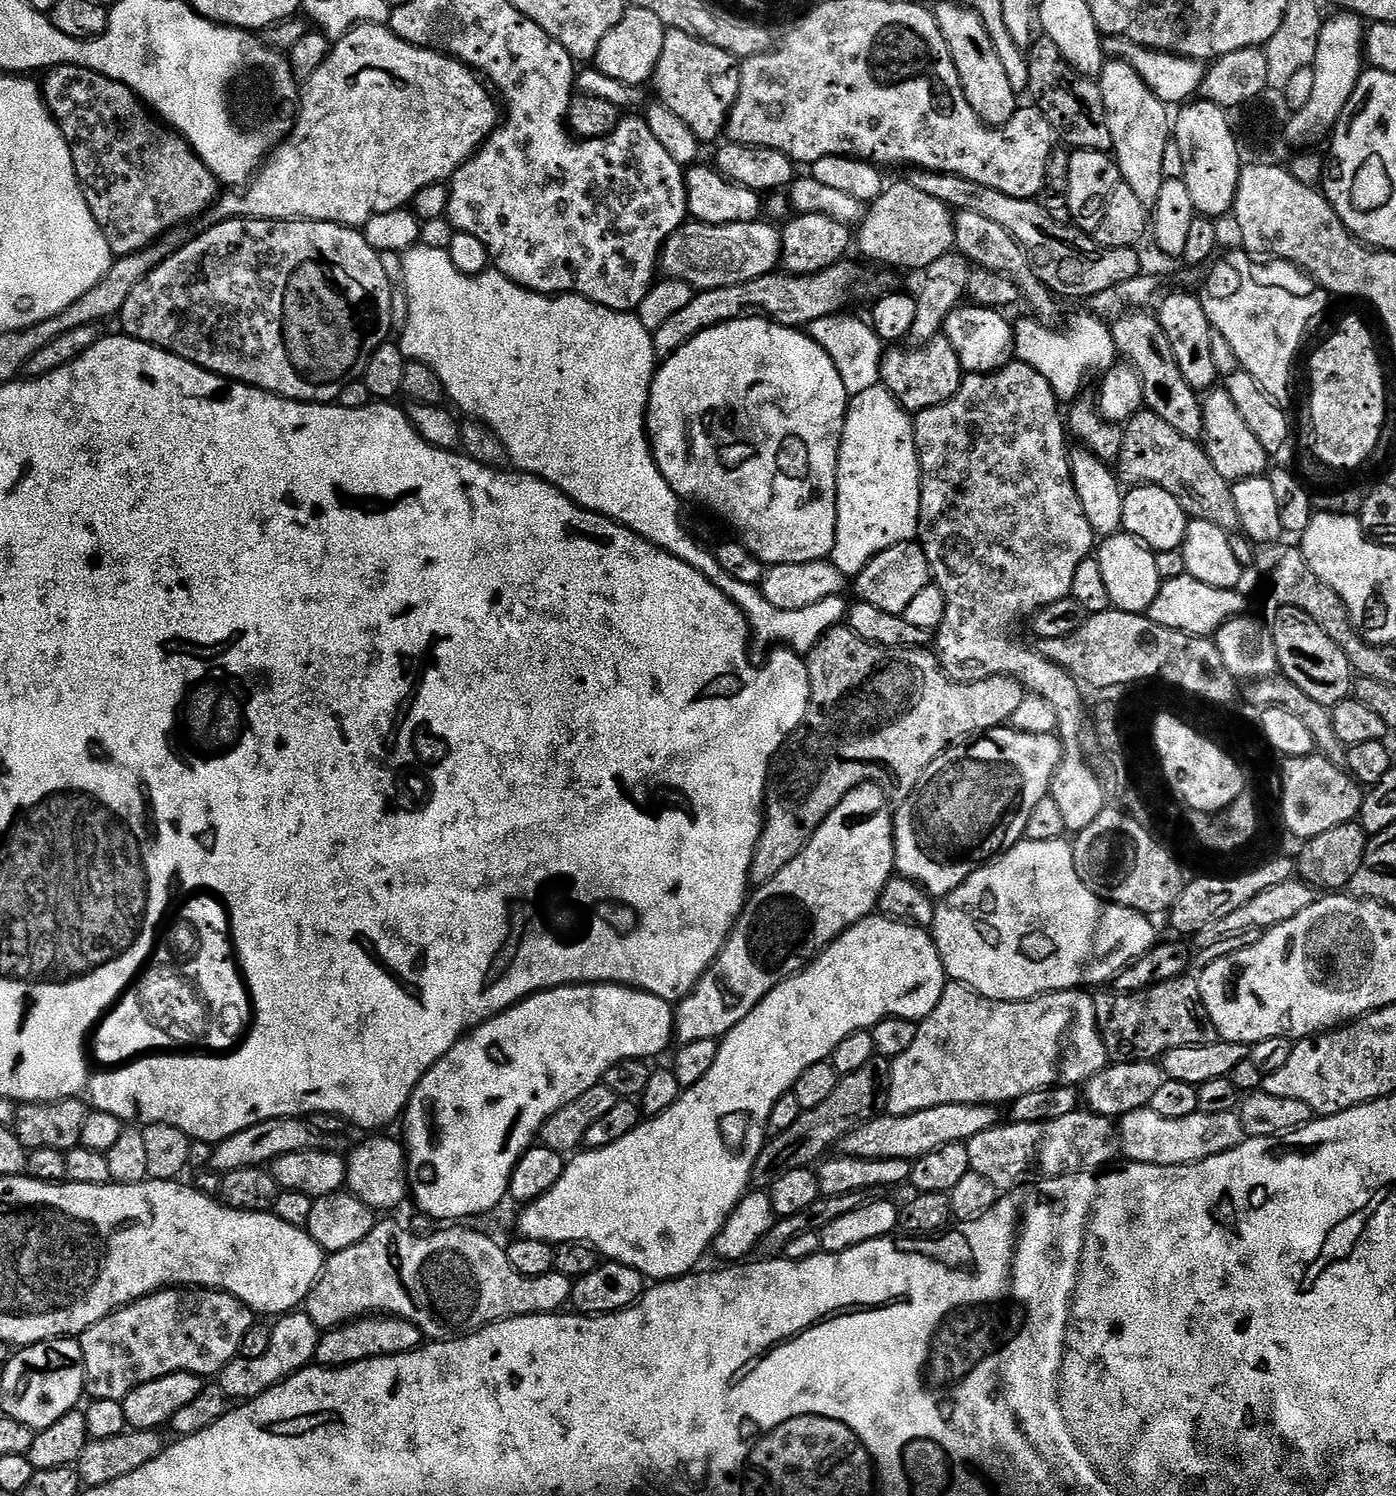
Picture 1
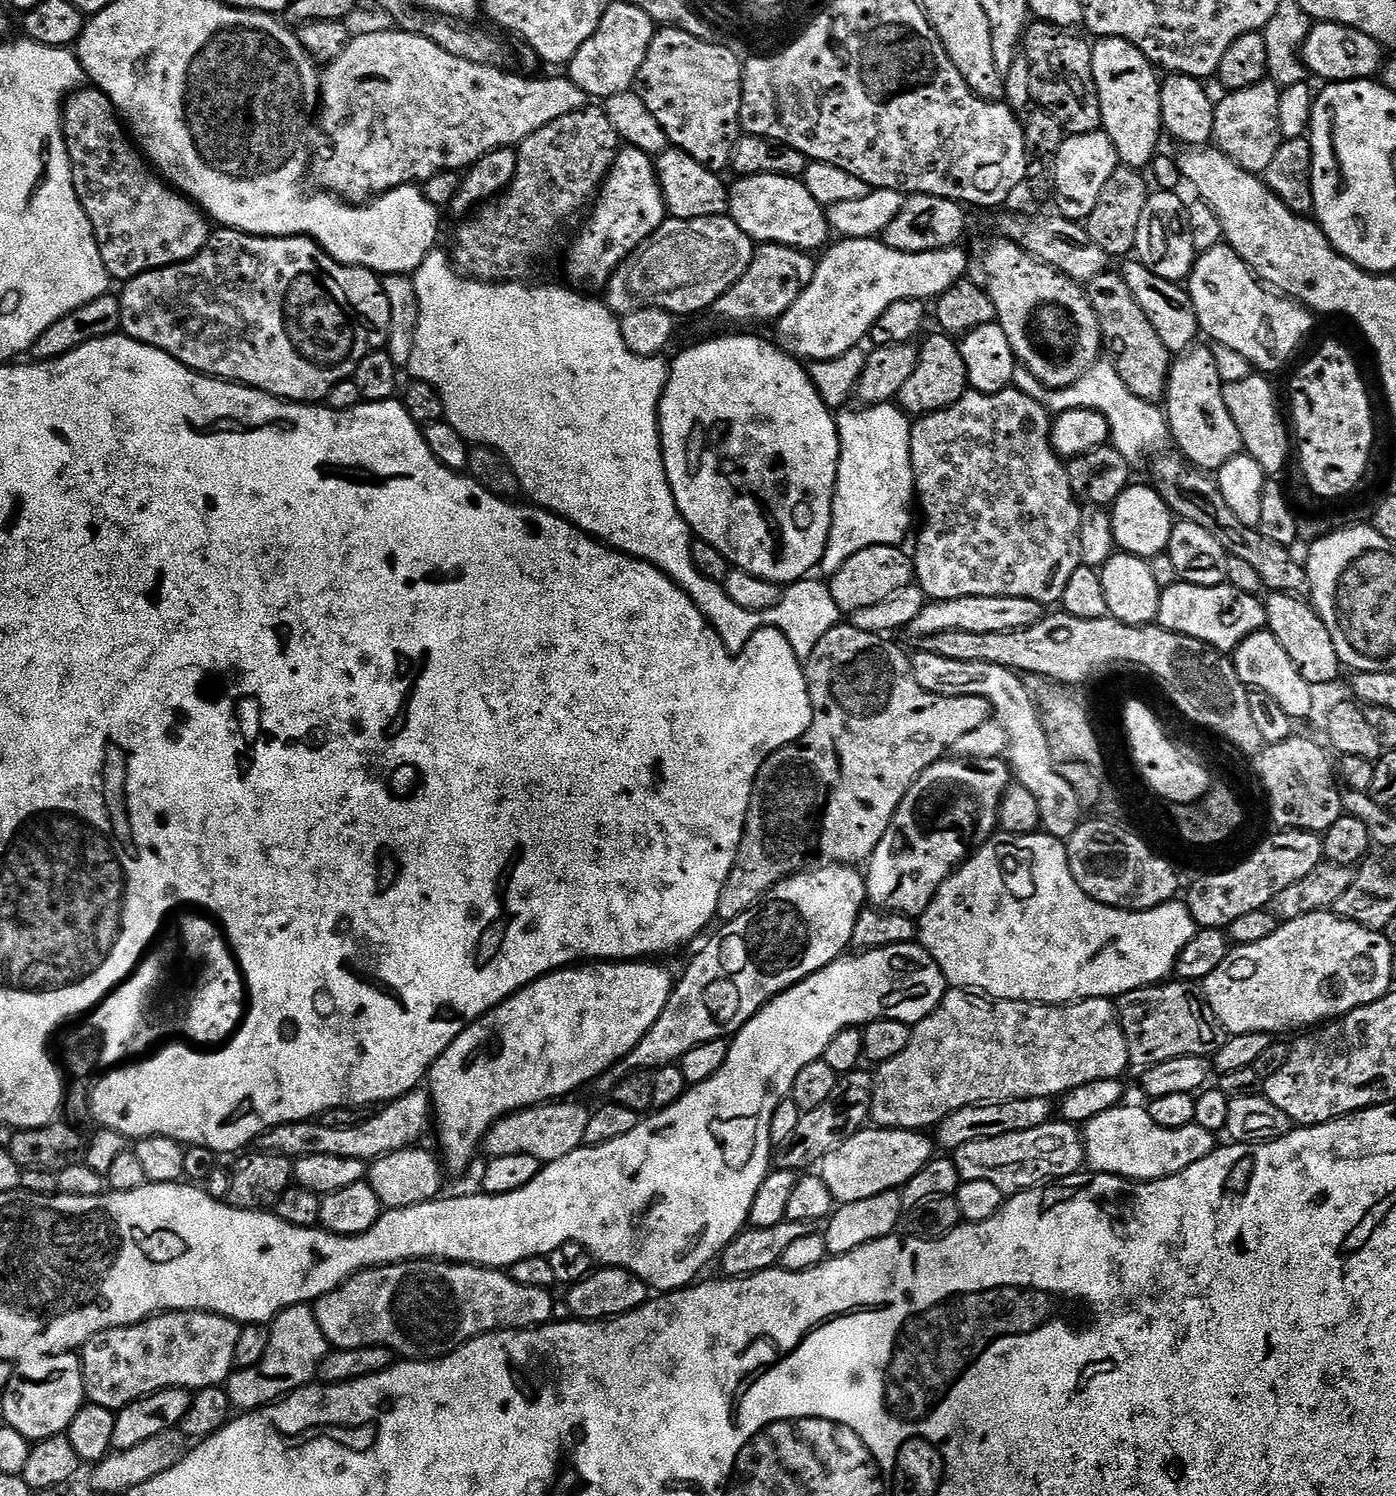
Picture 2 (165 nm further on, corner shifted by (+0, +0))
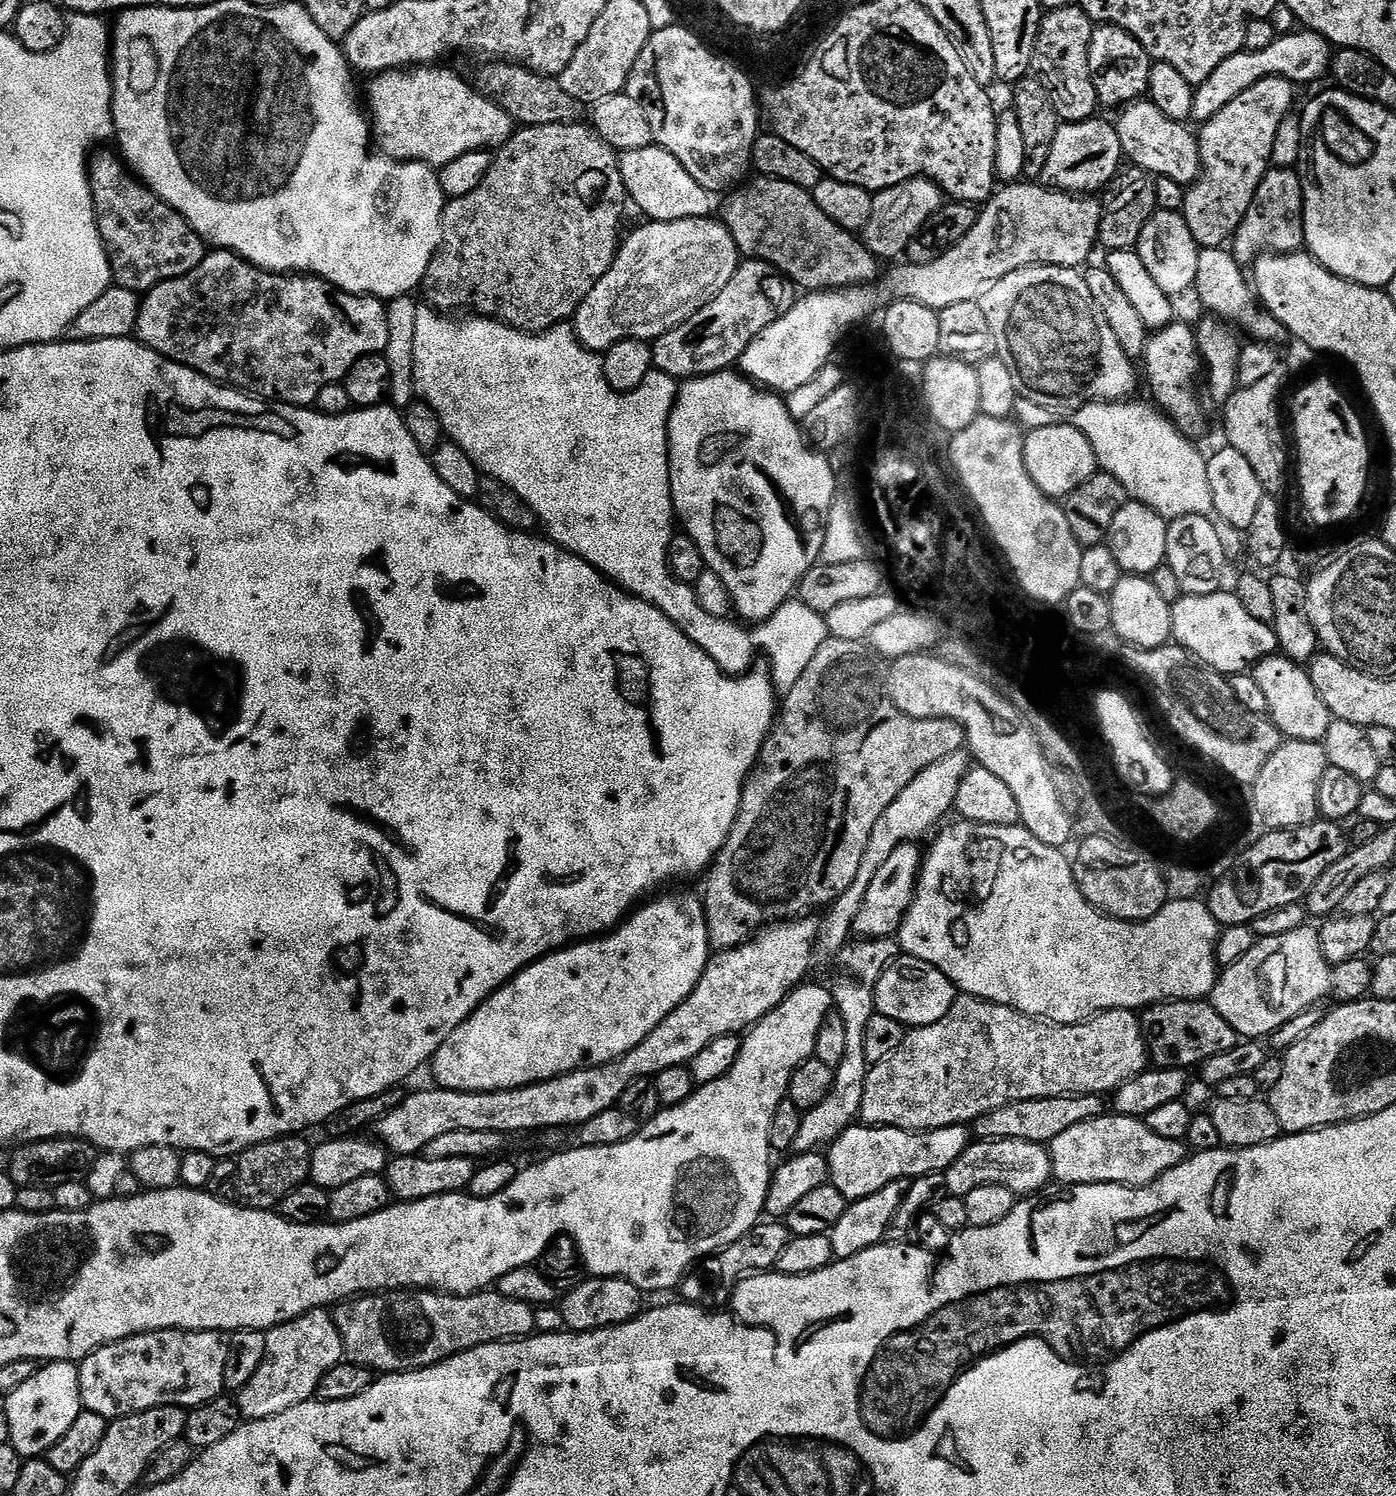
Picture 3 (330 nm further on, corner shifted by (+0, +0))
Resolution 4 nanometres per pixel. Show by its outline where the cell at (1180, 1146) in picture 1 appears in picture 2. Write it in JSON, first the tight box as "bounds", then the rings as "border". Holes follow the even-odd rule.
{"bounds":[1083,1106,1218,1182],"border":[[[1121,1106],[1114,1110],[1106,1110],[1106,1114],[1098,1114],[1098,1118],[1083,1125],[1084,1159],[1087,1167],[1093,1173],[1105,1172],[1111,1176],[1121,1176],[1124,1180],[1133,1182],[1161,1180],[1194,1166],[1194,1162],[1202,1162],[1202,1158],[1209,1156],[1218,1147],[1217,1137],[1213,1132],[1202,1130],[1202,1126],[1198,1126],[1196,1123],[1182,1126],[1178,1130],[1166,1130],[1166,1126],[1158,1126],[1158,1122],[1154,1122],[1154,1118],[1150,1118],[1147,1107],[1128,1107]]]}

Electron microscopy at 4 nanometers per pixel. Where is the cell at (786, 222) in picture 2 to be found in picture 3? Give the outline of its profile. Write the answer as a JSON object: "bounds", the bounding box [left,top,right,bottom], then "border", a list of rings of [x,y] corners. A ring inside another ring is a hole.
{"bounds":[722,178,881,290],"border":[[[756,178],[753,184],[747,184],[737,187],[727,197],[729,200],[724,204],[724,216],[722,215],[722,223],[730,230],[741,257],[765,260],[766,263],[773,264],[793,284],[804,290],[846,288],[853,284],[871,281],[881,271],[881,261],[867,248],[863,239],[835,224],[816,205],[816,199],[809,189],[799,188],[790,182],[767,178]]]}

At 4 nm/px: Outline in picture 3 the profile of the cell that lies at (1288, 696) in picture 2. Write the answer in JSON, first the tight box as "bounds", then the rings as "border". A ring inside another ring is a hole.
{"bounds":[1254,654,1334,742],"border":[[[1277,654],[1260,660],[1256,664],[1254,675],[1266,698],[1267,715],[1281,737],[1302,742],[1323,741],[1334,717],[1326,702],[1318,698],[1318,690],[1314,690],[1314,682],[1310,682],[1310,674],[1305,665],[1295,664],[1288,656]]]}

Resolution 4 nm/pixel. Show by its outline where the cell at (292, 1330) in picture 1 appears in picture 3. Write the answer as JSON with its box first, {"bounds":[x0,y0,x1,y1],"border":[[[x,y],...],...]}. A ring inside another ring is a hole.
{"bounds":[238,1307,345,1421],"border":[[[327,1307],[315,1308],[290,1322],[267,1329],[264,1337],[266,1354],[262,1366],[258,1366],[258,1374],[254,1374],[238,1393],[240,1415],[245,1421],[270,1418],[282,1414],[282,1410],[290,1410],[290,1406],[313,1399],[318,1382],[322,1382],[322,1374],[345,1359],[338,1326]]]}

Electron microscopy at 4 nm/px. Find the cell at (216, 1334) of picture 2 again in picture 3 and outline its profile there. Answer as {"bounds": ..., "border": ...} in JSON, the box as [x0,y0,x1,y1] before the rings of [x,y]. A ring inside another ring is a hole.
{"bounds":[79,1330,226,1422],"border":[[[162,1330],[143,1332],[113,1344],[101,1344],[84,1360],[79,1361],[80,1402],[85,1412],[98,1414],[109,1422],[124,1416],[133,1416],[158,1406],[178,1406],[191,1410],[225,1395],[224,1373],[226,1371],[225,1337],[218,1332],[183,1332]]]}

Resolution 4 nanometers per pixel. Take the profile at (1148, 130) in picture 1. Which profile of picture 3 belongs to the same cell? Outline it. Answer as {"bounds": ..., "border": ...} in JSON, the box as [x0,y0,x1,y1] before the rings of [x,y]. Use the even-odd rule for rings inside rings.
{"bounds":[1088,24,1154,110],"border":[[[1115,24],[1097,27],[1093,31],[1088,53],[1096,98],[1103,107],[1105,104],[1106,107],[1116,110],[1133,100],[1141,99],[1147,93],[1154,61],[1126,30],[1116,27]]]}

